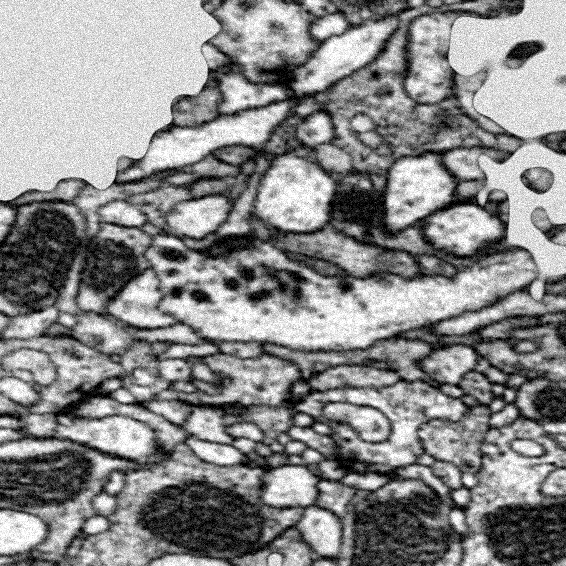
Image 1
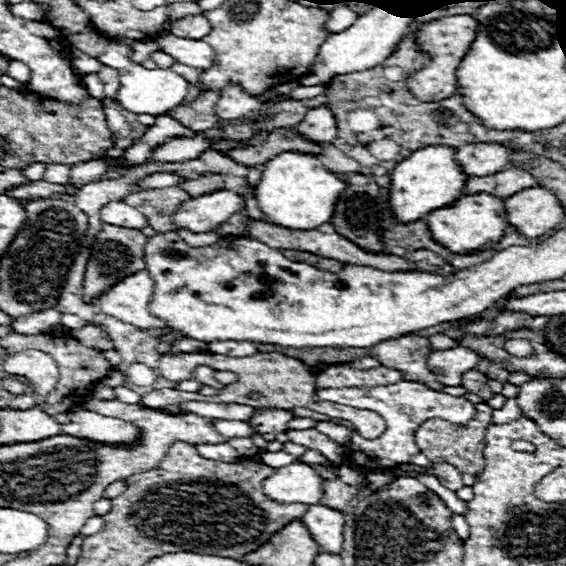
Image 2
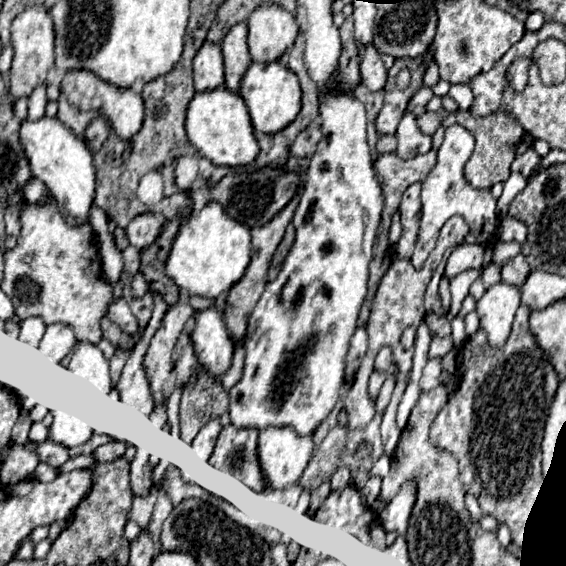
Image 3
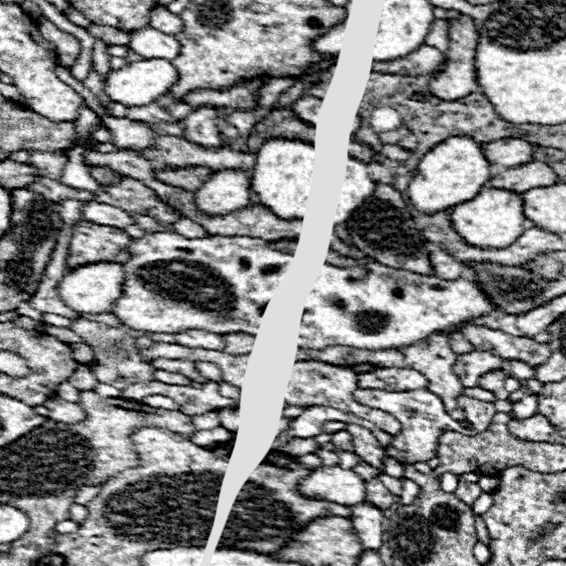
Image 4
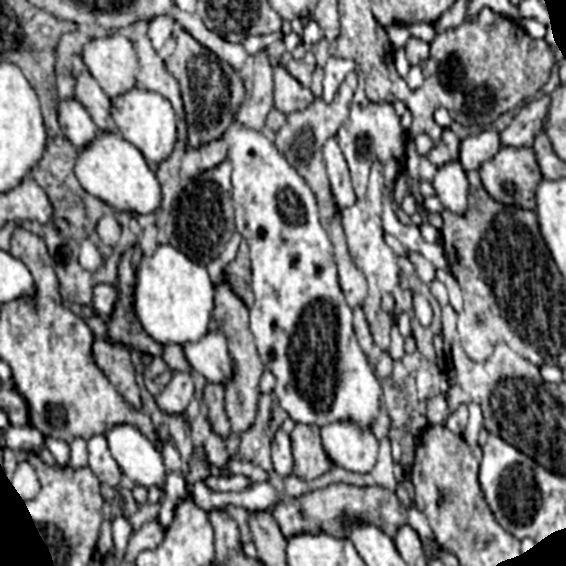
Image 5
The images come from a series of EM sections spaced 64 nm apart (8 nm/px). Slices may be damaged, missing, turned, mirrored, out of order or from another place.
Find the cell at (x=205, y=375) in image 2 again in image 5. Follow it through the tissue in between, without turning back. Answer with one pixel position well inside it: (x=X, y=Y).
(x=397, y=349)

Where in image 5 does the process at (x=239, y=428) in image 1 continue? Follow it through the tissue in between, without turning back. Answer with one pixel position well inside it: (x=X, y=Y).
(x=438, y=289)

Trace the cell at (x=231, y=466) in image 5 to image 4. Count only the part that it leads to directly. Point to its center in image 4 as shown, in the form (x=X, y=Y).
(x=106, y=177)

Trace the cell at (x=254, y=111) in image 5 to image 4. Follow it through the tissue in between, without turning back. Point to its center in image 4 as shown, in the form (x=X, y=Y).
(x=527, y=350)

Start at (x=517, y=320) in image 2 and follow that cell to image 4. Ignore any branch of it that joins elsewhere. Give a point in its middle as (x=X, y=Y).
(x=538, y=320)

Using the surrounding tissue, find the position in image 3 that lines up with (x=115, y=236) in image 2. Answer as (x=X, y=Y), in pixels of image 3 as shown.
(x=221, y=454)

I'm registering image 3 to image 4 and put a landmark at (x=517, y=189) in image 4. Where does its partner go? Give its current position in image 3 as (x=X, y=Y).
(x=244, y=59)

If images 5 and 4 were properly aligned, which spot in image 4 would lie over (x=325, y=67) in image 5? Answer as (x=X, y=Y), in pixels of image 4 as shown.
(x=489, y=404)

